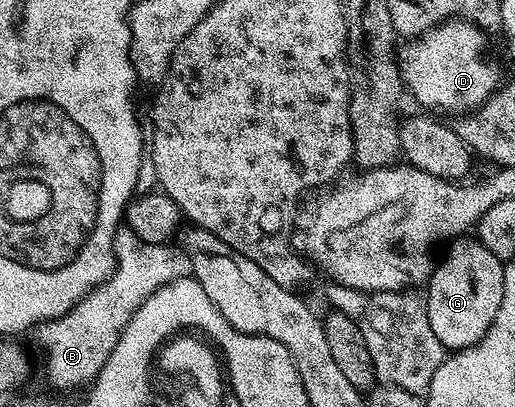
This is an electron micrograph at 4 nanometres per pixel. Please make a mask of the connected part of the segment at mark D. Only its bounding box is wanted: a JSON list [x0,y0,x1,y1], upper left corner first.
[397,20,499,116]

